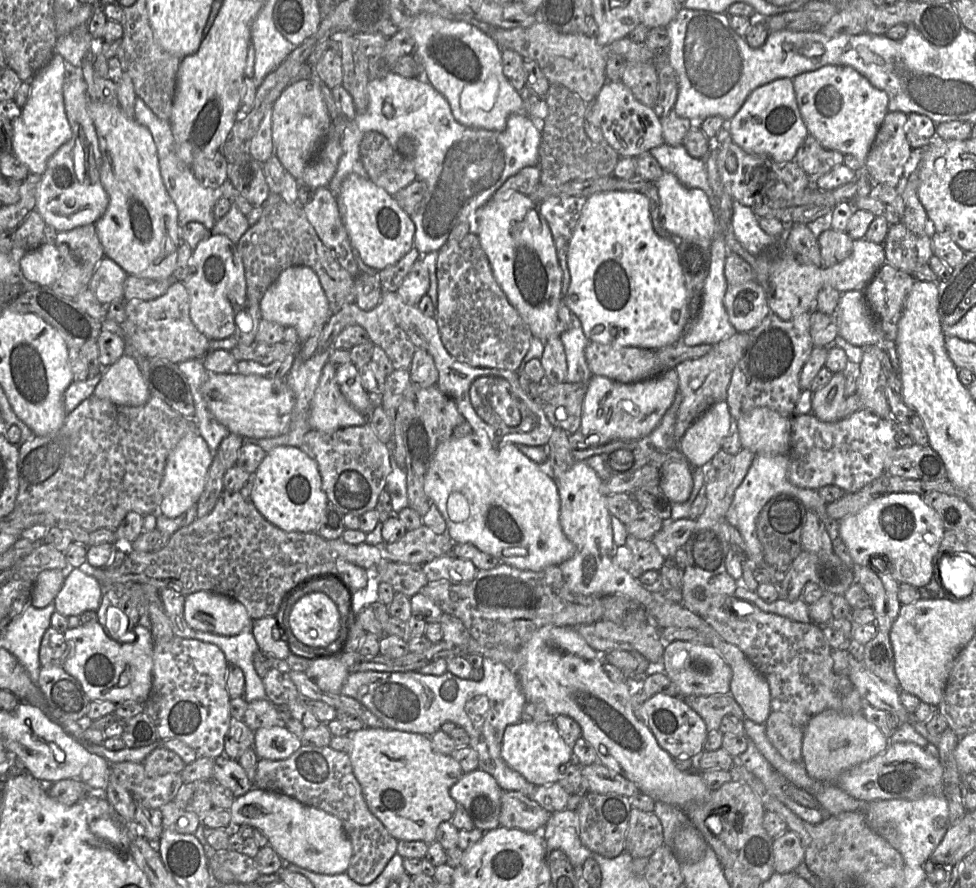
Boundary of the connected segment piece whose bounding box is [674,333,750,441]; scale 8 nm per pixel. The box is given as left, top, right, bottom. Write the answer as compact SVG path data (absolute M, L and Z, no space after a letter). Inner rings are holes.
M736 333L713 345L707 354L699 358L685 360L675 367L679 380L678 390L682 395L674 429L676 441L680 441L690 425L709 407L725 401L733 370L743 356L749 339L749 333Z

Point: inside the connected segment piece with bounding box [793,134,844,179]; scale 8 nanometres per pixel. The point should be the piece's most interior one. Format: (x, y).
(815, 160)

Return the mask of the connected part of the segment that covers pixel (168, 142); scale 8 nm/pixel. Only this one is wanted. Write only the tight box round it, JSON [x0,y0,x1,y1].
[134,97,240,231]

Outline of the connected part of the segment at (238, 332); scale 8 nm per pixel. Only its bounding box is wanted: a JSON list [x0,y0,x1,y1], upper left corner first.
[233,194,355,345]

